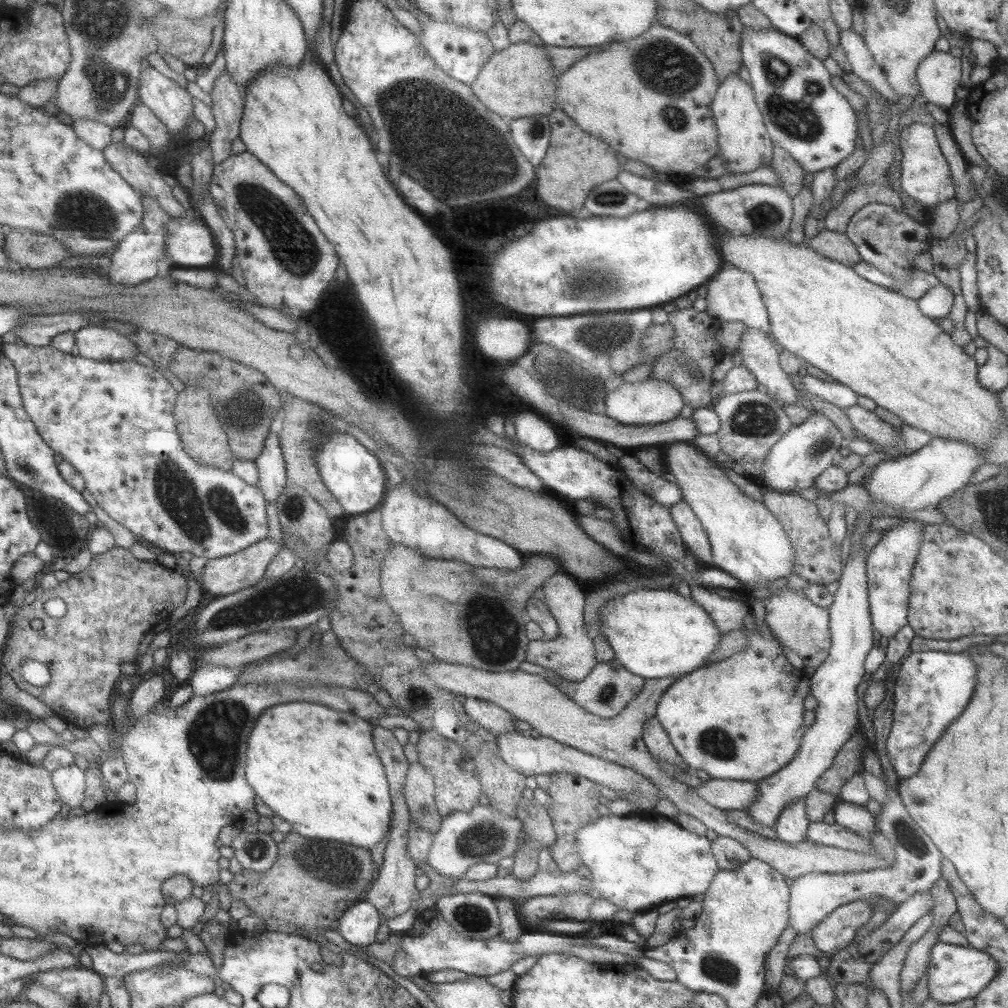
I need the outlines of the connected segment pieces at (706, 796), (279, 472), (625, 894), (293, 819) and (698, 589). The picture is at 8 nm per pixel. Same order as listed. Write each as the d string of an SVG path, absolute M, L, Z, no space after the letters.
M705 777L705 783L694 788L694 791L715 808L741 810L748 808L758 796L758 781Z
M269 431L264 438L261 452L254 458L258 484L264 499L273 502L287 482L280 440L276 432Z
M636 812L621 817L600 817L595 823L582 826L575 834L576 852L582 864L589 868L590 886L599 898L615 903L618 910L627 909L638 916L651 908L672 906L679 898L703 893L720 869L706 837L693 834L658 813Z
M286 702L273 705L267 708L255 722L255 726L251 729L247 741L247 764L245 764L245 778L249 782L249 786L255 790L255 794L274 812L276 816L289 823L291 830L305 838L334 840L353 845L366 851L376 844L387 831L391 822L389 820L389 812L392 811L392 800L389 798L390 788L387 777L381 764L380 758L377 756L373 739L373 725L365 719L357 718L354 714L331 710L322 704L311 702Z
M689 578L691 599L709 614L721 634L743 628L743 618L750 616L751 607L746 602L721 598Z

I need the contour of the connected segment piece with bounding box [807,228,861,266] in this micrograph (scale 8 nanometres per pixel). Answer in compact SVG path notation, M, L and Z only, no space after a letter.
M823 229L807 245L825 258L851 266L861 261L856 246L842 232Z

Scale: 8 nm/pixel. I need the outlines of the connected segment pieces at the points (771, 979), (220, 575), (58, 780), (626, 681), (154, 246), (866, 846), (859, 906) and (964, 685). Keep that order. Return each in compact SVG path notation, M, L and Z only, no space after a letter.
M787 928L783 934L777 938L777 944L769 950L765 956L765 976L763 976L763 987L766 993L777 992L780 980L785 974L785 963L788 946L792 943L795 934L791 928Z
M266 537L235 554L229 554L227 557L207 559L199 585L202 585L207 593L214 594L217 597L254 586L265 575L269 562L279 552L279 548L281 548L279 544L273 540L268 540Z
M77 764L62 766L52 772L54 785L62 802L71 808L82 806L86 797L87 775Z
M611 656L608 659L599 659L595 666L592 666L591 672L579 682L560 681L559 676L556 676L552 670L527 661L521 661L517 667L520 672L537 674L545 678L575 704L582 706L588 713L596 714L601 718L611 718L619 714L628 705L628 702L641 692L643 683L645 683L645 679L625 670L619 661Z
M142 196L142 199L146 208L142 224L129 233L111 253L111 265L105 278L111 279L116 285L135 286L146 283L159 276L165 268L163 260L166 256L166 230L171 216L163 211L155 198Z
M822 821L809 822L806 830L806 840L863 854L872 853L869 838L861 838L856 835L856 832L851 832L837 823L829 825Z
M865 900L851 901L828 912L809 930L814 945L829 955L843 950L870 918L870 910L866 906Z
M911 651L905 654L894 678L892 723L886 754L898 779L916 773L929 749L946 726L965 708L975 682L977 667L966 651Z

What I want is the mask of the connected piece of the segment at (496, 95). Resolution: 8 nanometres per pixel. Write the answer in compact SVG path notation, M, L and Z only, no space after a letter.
M528 42L509 43L507 48L500 51L493 51L491 57L486 60L481 71L475 77L475 81L469 86L473 96L492 110L499 117L506 121L515 118L524 118L532 115L542 115L548 117L555 106L555 84L558 76L553 76L553 68L549 66L547 59L547 46L537 46Z

